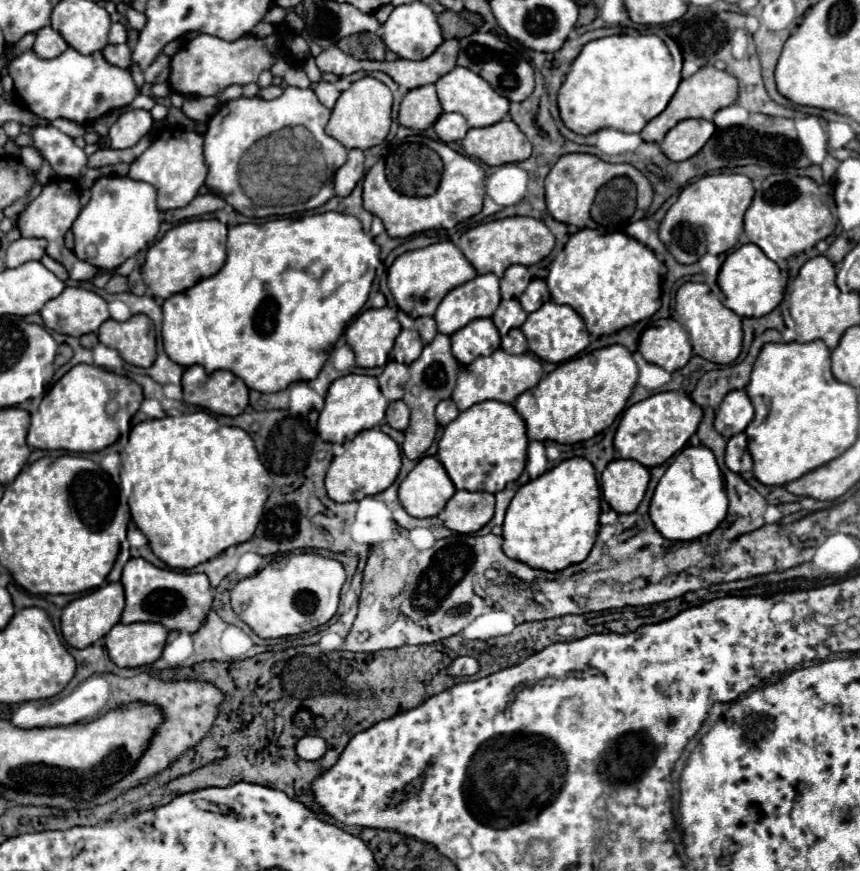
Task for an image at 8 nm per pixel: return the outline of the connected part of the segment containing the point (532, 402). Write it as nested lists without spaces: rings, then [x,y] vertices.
[[[610,345],[562,363],[542,377],[534,389],[524,391],[514,401],[514,409],[524,419],[530,439],[574,445],[592,439],[614,423],[624,411],[636,381],[638,367],[632,353],[622,345]]]

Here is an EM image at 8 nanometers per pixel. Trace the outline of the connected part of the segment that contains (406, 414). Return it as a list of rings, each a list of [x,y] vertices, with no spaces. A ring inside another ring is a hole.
[[[394,401],[388,405],[388,411],[386,411],[386,423],[394,429],[400,429],[404,431],[408,427],[408,421],[410,421],[410,409],[406,407],[404,401]]]

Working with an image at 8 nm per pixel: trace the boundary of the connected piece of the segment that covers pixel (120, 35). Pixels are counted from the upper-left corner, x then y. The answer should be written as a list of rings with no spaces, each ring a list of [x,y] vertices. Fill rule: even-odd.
[[[114,23],[110,29],[110,43],[118,45],[118,43],[126,43],[126,29],[122,23]]]

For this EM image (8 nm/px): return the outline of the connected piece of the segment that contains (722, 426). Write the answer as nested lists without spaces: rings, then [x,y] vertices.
[[[730,391],[716,413],[714,427],[724,439],[730,439],[732,435],[742,433],[752,421],[752,417],[754,417],[754,407],[746,391]]]

